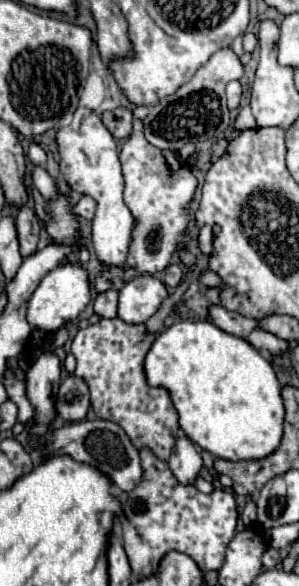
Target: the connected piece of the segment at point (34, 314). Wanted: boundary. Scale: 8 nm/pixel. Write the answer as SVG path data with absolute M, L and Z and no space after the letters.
M65 263L55 267L51 273L47 273L47 277L43 277L39 287L31 295L27 307L27 321L33 327L53 333L65 327L65 323L77 319L77 315L87 307L89 301L91 301L91 285L89 285L87 269L81 267L79 263Z

